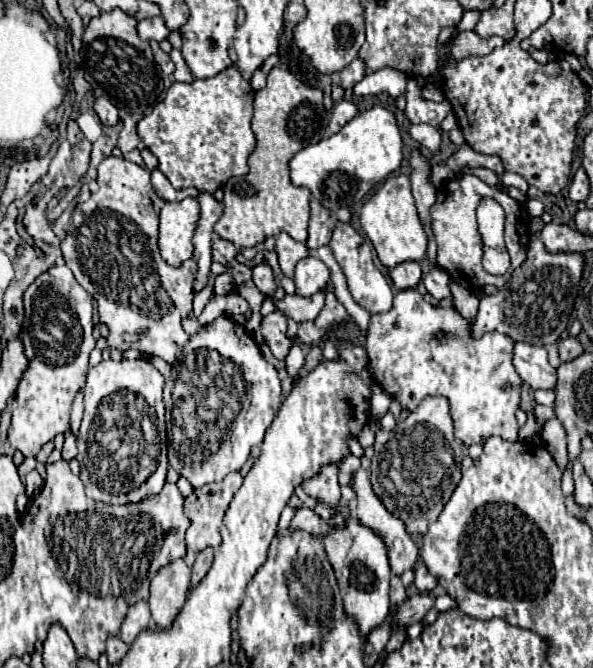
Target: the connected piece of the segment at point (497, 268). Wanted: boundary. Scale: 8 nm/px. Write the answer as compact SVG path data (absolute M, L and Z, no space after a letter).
M484 197L476 215L484 241L484 269L490 275L504 275L510 267L510 257L504 245L504 211L498 201Z

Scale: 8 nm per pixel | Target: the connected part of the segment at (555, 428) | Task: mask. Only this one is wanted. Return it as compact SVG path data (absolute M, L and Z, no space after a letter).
M550 419L542 431L542 441L546 449L552 453L556 463L566 469L568 467L568 449L566 449L566 431L558 419Z

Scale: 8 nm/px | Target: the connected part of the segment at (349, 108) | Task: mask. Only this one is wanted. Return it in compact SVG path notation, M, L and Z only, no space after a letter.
M338 101L332 109L332 119L330 119L330 129L332 133L338 133L352 117L358 115L358 107L350 101Z

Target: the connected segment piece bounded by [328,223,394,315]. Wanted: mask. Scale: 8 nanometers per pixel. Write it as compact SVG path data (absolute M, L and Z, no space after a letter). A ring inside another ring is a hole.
M338 223L332 235L332 241L328 243L338 259L338 265L342 267L346 279L348 279L348 291L354 295L354 301L364 307L368 313L386 313L386 309L392 307L392 289L386 281L386 277L376 269L372 261L372 245L358 235L348 223ZM376 301L376 303L374 303Z

